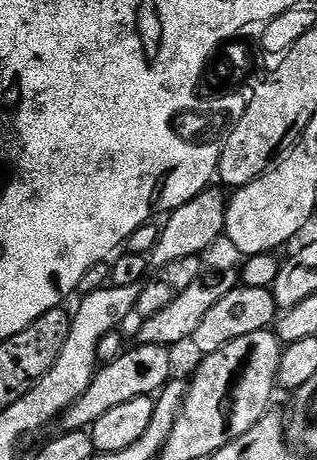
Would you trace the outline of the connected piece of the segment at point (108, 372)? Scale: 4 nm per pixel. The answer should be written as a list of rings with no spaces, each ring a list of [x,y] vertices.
[[[135,344],[132,350],[131,347],[124,349],[120,358],[96,369],[95,379],[91,381],[87,391],[61,416],[62,429],[87,430],[97,420],[101,420],[105,412],[117,408],[117,404],[125,404],[125,400],[158,395],[173,378],[171,354],[168,347],[157,344]]]

